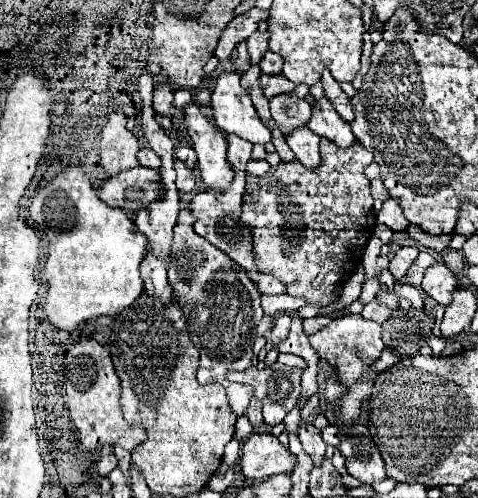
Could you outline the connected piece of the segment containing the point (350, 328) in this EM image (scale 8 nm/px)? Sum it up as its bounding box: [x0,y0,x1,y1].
[310,313,384,387]

